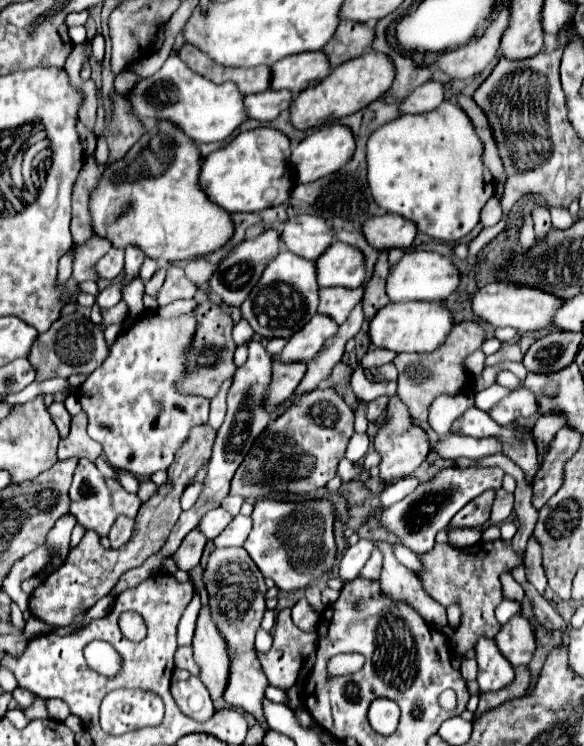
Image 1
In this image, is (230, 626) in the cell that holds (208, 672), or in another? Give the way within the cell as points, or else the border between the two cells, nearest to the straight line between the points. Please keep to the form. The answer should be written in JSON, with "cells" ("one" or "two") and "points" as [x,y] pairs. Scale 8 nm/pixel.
{"cells":"two","points":[[208,605],[213,622],[217,625],[217,630],[220,630],[221,636],[225,640],[230,658],[229,679],[222,698]]}

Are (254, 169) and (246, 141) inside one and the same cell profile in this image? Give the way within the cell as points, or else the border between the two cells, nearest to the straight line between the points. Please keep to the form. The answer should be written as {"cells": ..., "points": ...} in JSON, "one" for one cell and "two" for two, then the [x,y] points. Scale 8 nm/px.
{"cells":"one","points":[[248,155]]}

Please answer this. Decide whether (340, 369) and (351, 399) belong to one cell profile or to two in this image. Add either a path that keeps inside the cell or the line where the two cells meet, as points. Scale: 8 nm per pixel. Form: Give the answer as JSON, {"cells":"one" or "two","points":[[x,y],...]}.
{"cells":"one","points":[[342,384]]}

